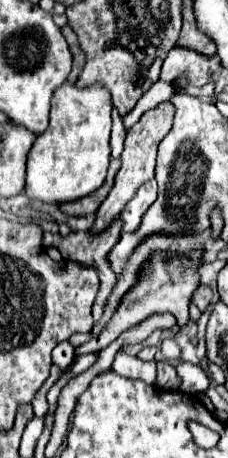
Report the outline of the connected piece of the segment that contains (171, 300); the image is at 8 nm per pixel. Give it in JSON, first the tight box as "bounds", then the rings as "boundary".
{"bounds":[76,253,200,355],"boundary":[[[156,253],[150,263],[144,267],[140,281],[136,283],[136,287],[122,299],[118,311],[114,313],[114,317],[110,319],[110,323],[104,327],[104,331],[90,339],[88,343],[80,345],[76,349],[76,355],[80,353],[98,353],[104,347],[108,347],[112,341],[116,341],[124,331],[136,327],[138,323],[142,323],[144,319],[148,319],[154,313],[172,313],[178,321],[178,327],[182,329],[188,323],[188,305],[190,305],[190,297],[198,287],[198,269],[200,265],[200,253],[190,253],[184,259],[172,259],[166,261],[160,253]]]}

